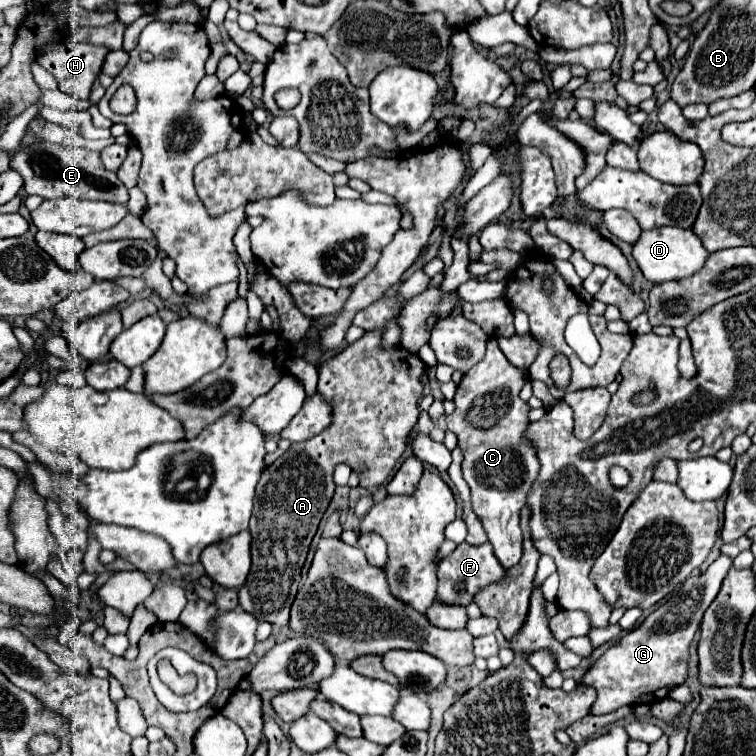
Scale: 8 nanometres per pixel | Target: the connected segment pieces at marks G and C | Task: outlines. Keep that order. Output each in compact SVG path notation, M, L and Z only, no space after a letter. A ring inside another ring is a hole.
M717 558L707 572L691 576L661 608L645 618L641 626L627 632L613 644L581 678L581 684L597 690L597 700L591 714L615 712L621 706L635 706L641 702L657 702L665 698L675 686L683 684L687 672L687 648L701 624L703 612L715 600L725 574L731 568L731 558Z
M495 338L487 342L487 354L477 366L479 368L471 368L457 386L455 412L447 416L447 428L457 436L457 444L463 452L461 468L471 488L473 512L479 516L493 544L495 558L503 568L511 568L521 560L523 536L519 528L519 510L525 506L525 496L539 474L537 456L523 438L529 424L529 406L519 398L519 390L527 382L527 374L513 368ZM483 366L503 366L503 370L495 374Z

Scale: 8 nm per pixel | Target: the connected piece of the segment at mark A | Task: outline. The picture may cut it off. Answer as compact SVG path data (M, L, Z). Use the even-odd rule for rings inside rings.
M365 332L363 338L359 338L357 342L349 344L343 352L323 362L323 366L319 368L317 392L331 404L333 422L321 434L301 444L291 444L287 454L283 454L269 468L263 470L261 480L257 484L255 508L253 508L251 526L249 526L249 532L253 536L253 542L251 542L253 566L251 566L247 582L239 590L241 608L253 614L257 620L265 620L273 624L275 628L285 626L289 622L289 610L297 594L301 568L305 564L309 544L335 492L333 468L339 462L345 462L351 468L363 468L365 470L361 478L363 488L381 486L389 478L397 460L405 452L405 446L409 444L409 432L415 426L417 416L419 416L417 404L423 396L423 384L419 382L419 376L425 372L425 368L427 366L413 352L407 352L405 348L397 346L391 350L381 350L377 332Z

